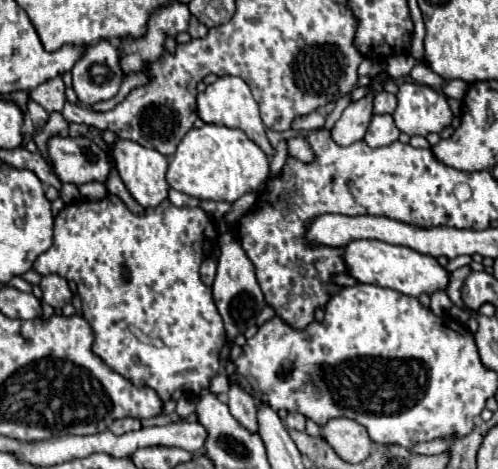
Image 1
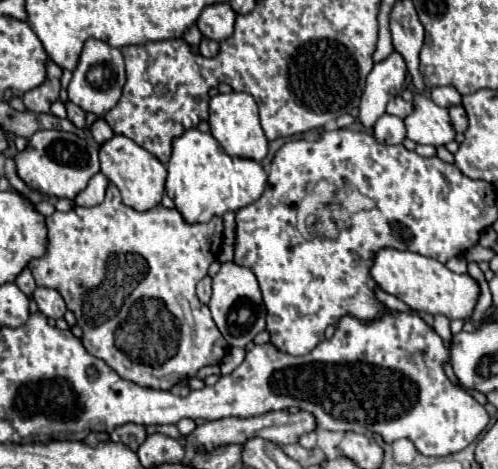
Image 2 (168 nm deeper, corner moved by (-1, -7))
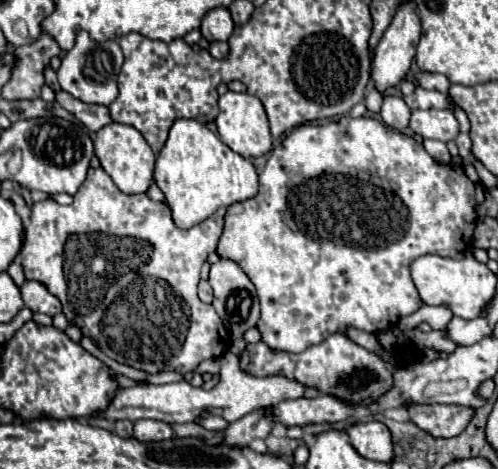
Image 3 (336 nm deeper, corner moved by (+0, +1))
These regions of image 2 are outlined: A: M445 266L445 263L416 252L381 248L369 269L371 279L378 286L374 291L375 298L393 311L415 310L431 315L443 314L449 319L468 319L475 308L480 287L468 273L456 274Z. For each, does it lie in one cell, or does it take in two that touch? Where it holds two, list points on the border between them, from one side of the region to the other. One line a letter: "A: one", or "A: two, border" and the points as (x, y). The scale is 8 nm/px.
A: two, border (378, 288), (398, 297), (412, 309)

